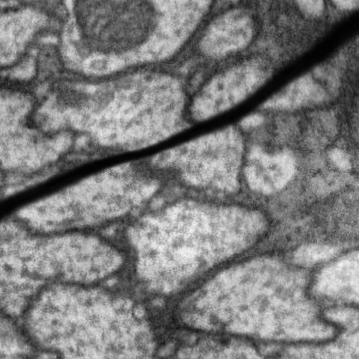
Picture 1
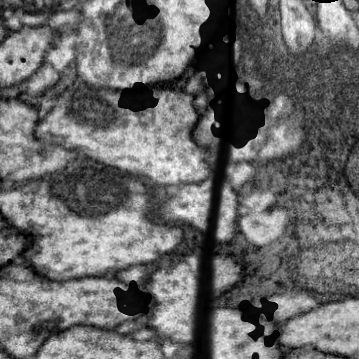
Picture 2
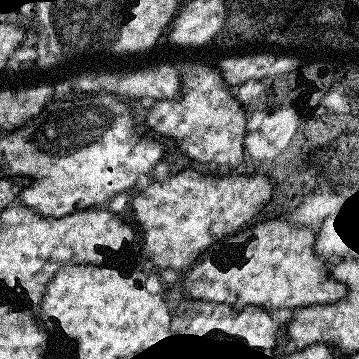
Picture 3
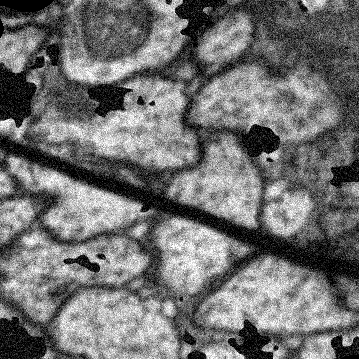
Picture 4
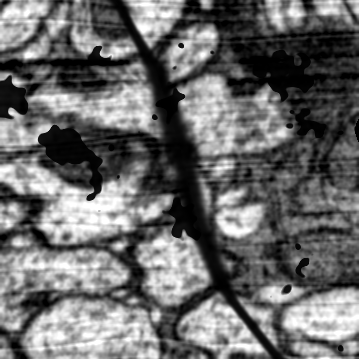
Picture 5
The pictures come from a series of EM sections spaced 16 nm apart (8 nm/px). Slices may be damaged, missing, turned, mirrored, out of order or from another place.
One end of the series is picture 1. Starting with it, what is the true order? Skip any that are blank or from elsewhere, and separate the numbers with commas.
1, 3, 4, 5, 2

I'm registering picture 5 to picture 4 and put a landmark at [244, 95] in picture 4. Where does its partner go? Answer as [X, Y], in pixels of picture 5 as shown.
[205, 105]

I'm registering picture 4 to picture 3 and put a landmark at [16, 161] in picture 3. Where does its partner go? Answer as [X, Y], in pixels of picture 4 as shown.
[42, 173]

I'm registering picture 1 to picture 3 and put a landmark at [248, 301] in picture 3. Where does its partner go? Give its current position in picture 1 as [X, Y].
[235, 333]

